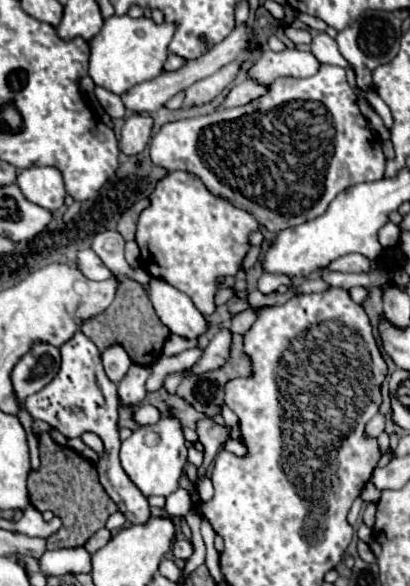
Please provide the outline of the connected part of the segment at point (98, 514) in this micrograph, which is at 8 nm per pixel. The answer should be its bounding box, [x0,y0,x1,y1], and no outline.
[28,433,118,549]

